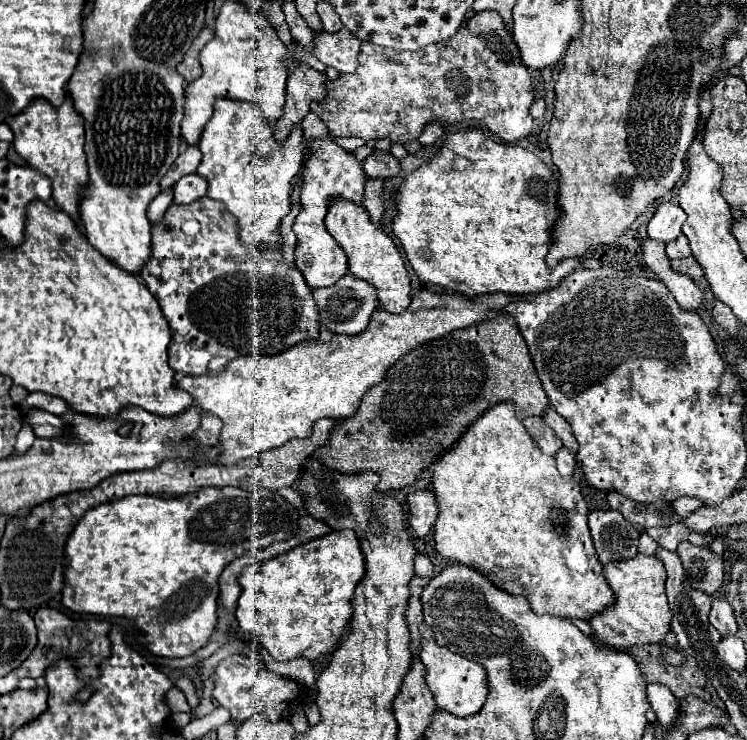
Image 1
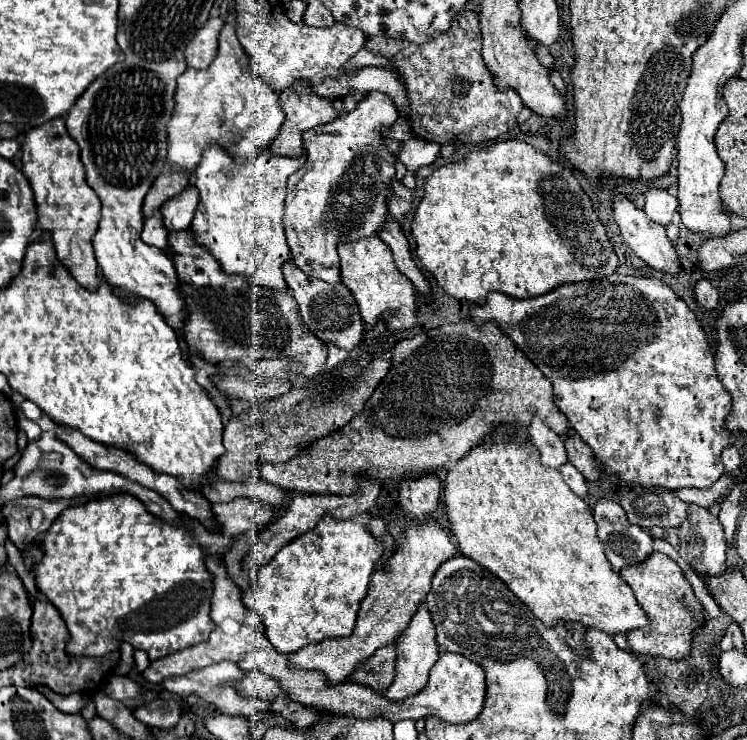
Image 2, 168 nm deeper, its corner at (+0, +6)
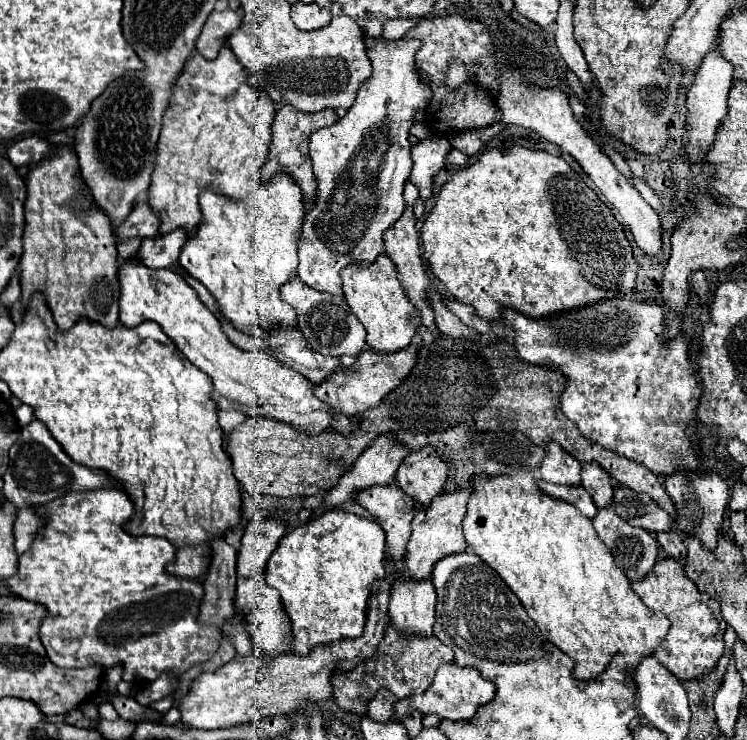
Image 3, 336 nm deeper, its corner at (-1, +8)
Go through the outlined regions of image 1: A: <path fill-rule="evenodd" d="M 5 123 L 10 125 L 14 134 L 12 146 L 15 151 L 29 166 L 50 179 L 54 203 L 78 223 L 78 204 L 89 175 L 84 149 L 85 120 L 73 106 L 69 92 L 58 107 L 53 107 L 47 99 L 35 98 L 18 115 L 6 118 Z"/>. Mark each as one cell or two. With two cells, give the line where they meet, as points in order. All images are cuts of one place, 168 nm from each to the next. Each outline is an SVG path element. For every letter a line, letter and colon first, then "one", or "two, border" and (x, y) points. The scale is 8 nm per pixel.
A: one

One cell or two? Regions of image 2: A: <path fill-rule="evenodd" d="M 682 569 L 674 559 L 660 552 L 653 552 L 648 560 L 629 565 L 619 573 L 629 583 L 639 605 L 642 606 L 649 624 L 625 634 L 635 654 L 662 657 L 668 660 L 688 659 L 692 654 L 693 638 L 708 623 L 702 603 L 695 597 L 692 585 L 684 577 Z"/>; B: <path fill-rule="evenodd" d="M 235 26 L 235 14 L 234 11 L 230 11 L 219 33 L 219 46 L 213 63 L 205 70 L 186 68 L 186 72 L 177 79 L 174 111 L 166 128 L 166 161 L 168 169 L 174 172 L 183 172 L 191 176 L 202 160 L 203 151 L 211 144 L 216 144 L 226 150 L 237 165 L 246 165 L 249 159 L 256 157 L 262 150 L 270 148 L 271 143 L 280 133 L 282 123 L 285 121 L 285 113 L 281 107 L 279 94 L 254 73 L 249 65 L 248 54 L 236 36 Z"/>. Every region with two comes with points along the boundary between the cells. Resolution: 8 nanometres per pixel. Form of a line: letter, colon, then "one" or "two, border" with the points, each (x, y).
A: one
B: one

